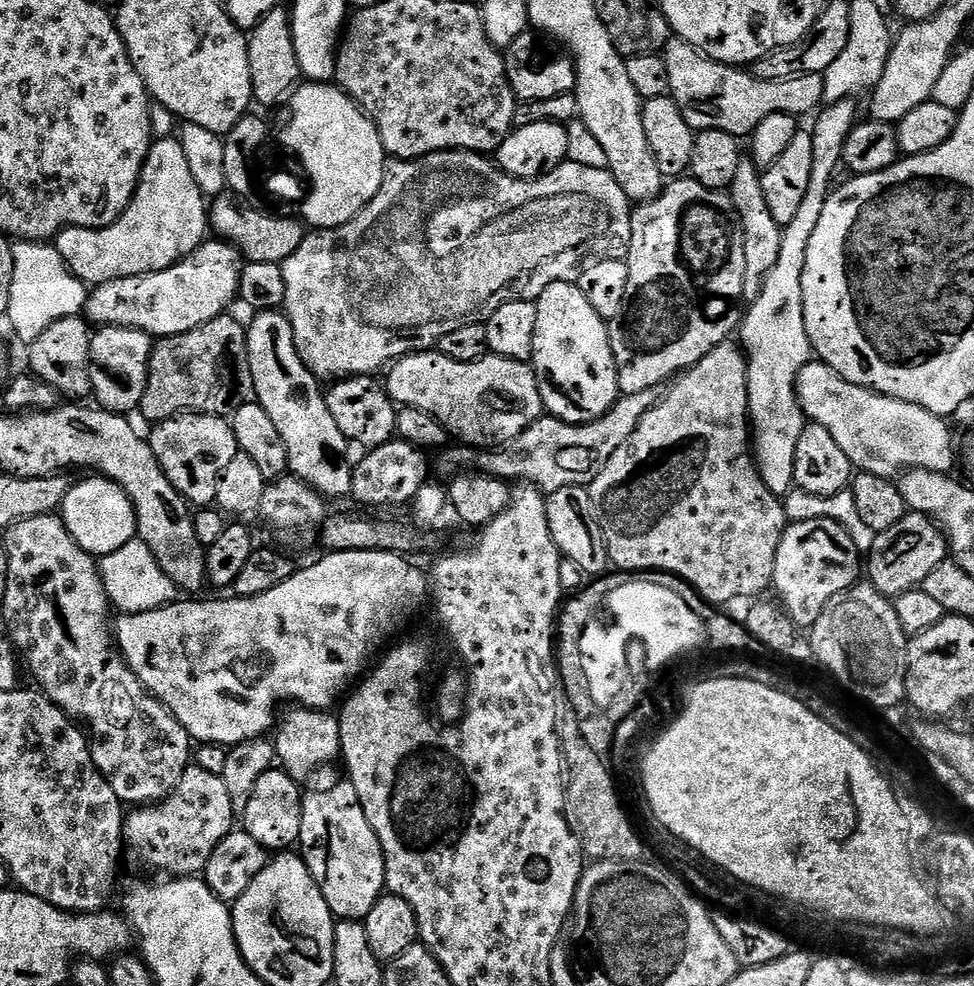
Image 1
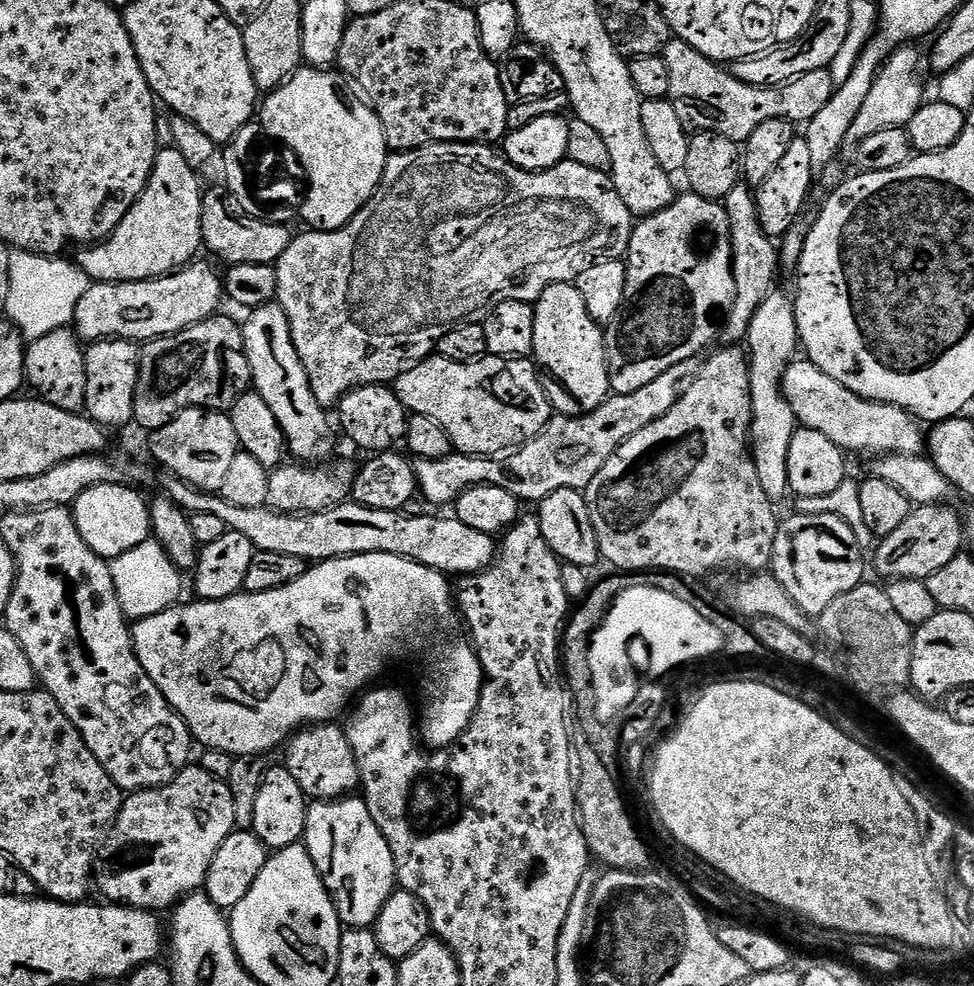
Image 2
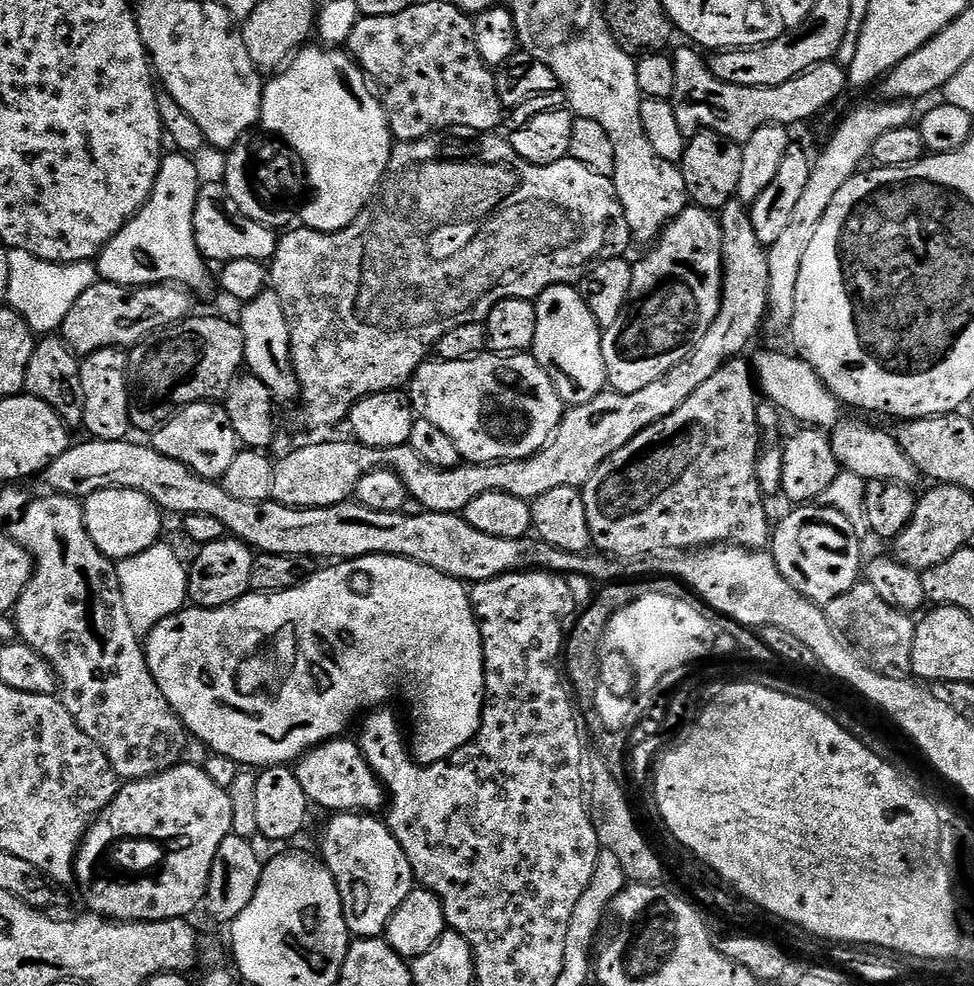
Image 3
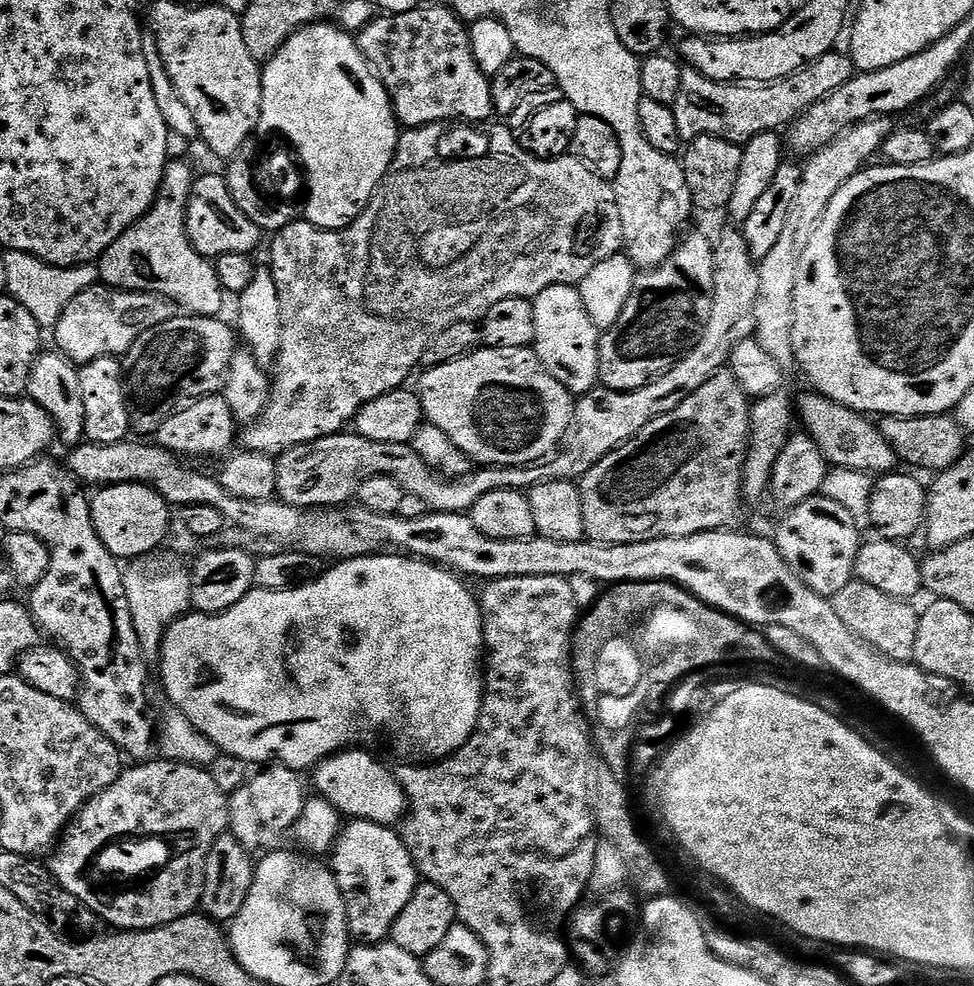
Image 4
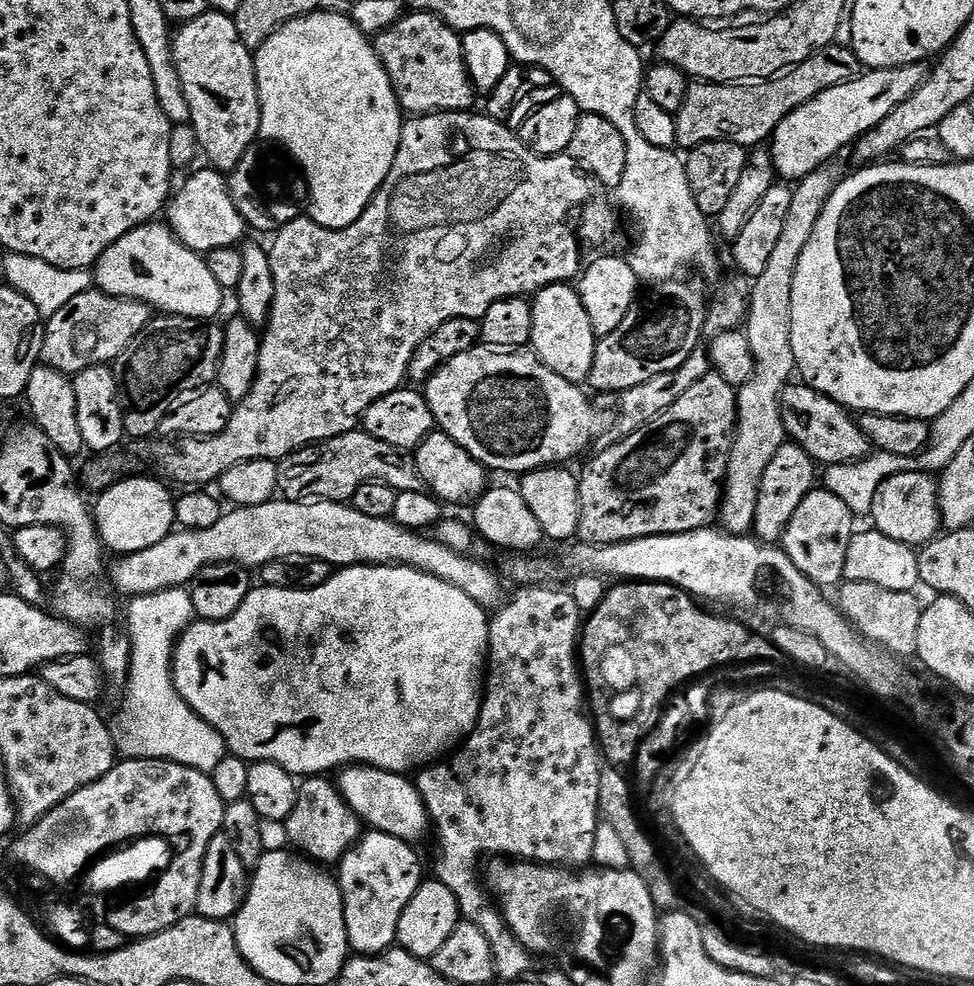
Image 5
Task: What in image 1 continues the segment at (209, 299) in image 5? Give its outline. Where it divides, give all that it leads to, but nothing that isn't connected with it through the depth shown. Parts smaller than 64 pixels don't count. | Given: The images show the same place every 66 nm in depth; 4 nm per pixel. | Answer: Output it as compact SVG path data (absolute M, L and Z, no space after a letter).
M157 139L148 151L140 184L124 213L105 228L64 228L54 237L54 246L62 262L66 262L78 279L95 286L118 278L166 270L180 263L204 243L209 228L206 198L198 190L194 174L190 174L179 139Z

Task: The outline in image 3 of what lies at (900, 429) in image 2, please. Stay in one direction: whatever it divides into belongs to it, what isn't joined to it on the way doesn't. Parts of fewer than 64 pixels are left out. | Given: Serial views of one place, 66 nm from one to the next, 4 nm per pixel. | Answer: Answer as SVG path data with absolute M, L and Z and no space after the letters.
M760 352L756 357L751 357L750 364L754 369L758 388L764 392L769 401L781 413L789 412L799 423L804 426L815 426L820 430L831 430L842 419L842 405L835 394L828 389L818 378L818 374L799 355L787 356L784 352Z

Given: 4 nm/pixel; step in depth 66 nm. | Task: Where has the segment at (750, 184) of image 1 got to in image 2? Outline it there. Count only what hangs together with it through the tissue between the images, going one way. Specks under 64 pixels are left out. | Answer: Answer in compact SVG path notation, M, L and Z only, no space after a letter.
M741 182L726 194L723 200L726 218L730 220L732 235L732 269L734 270L734 302L730 306L722 325L722 340L728 346L736 346L747 337L750 322L754 322L754 314L758 314L758 306L773 290L776 272L780 268L778 244L773 237L762 230L762 222L758 222L758 206L756 193L749 185Z

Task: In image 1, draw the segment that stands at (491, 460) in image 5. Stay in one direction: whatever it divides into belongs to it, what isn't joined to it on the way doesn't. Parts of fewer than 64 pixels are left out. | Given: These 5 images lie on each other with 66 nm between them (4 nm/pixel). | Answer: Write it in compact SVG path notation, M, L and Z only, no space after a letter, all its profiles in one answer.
M439 350L414 352L411 356L401 356L387 369L386 387L392 403L406 408L417 408L430 414L448 429L457 441L477 450L496 450L516 440L535 420L545 415L544 403L538 390L536 374L531 363L511 360L501 356L487 355L474 362L454 362Z

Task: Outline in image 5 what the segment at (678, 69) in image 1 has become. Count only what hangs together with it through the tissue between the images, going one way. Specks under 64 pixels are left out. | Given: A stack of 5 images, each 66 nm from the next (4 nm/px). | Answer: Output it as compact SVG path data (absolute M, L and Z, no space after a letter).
M837 42L810 54L806 62L798 62L789 68L787 72L773 76L771 80L759 82L741 82L739 84L710 84L707 82L689 83L686 90L686 102L674 113L676 118L676 142L684 150L697 148L702 142L714 142L715 140L729 140L743 148L752 150L763 145L772 137L776 127L798 106L810 102L810 98L818 98L822 90L830 90L830 86L842 86L842 82L850 82L858 78L862 71L860 59L852 53L851 47L842 46Z

